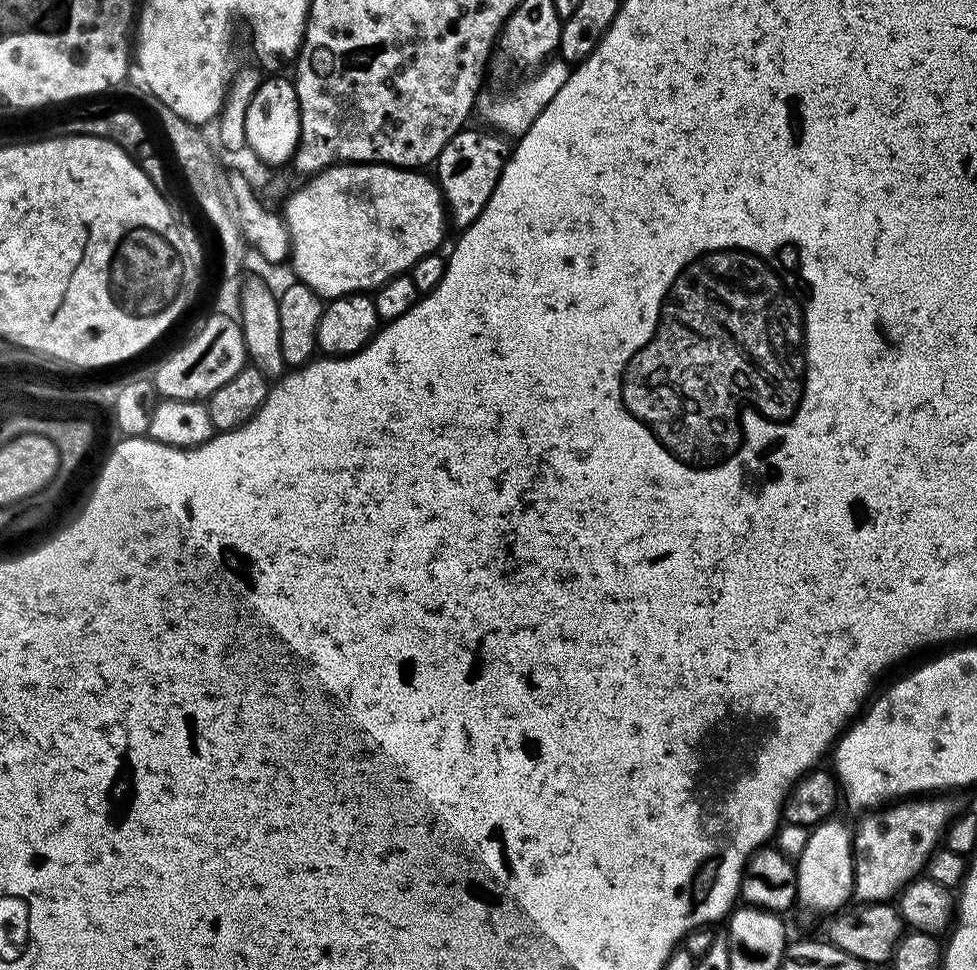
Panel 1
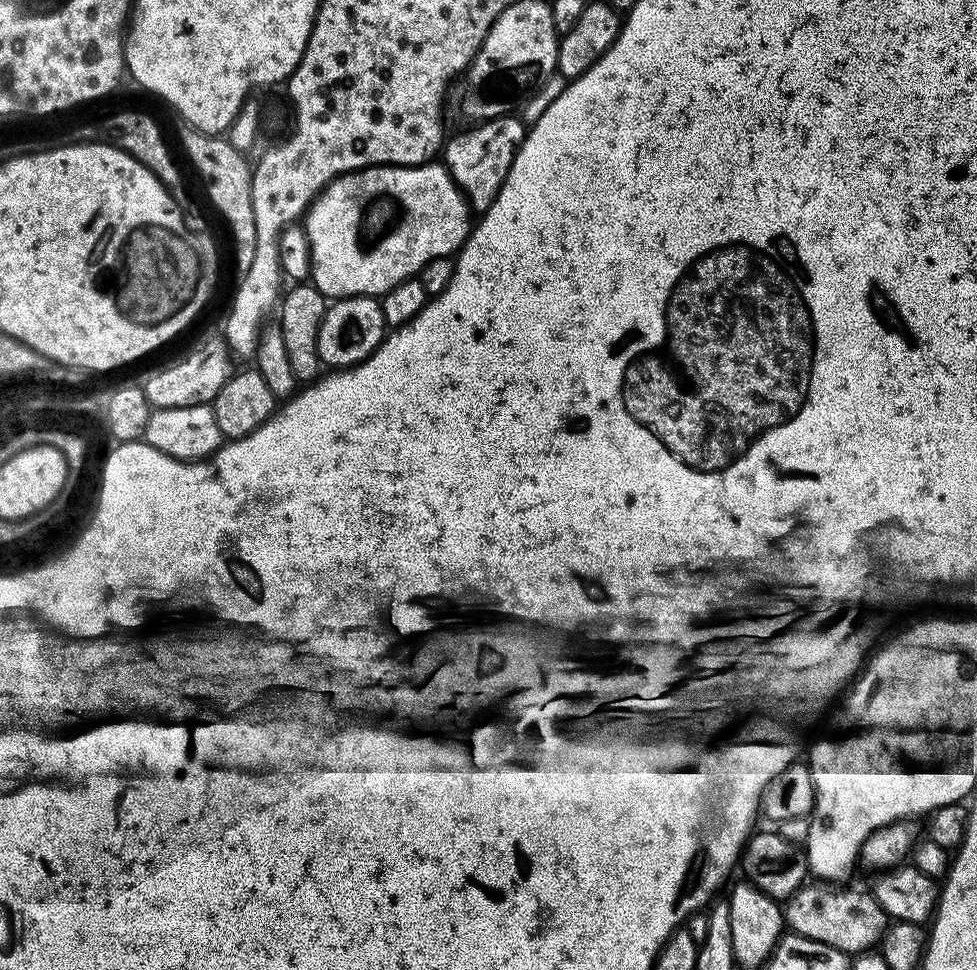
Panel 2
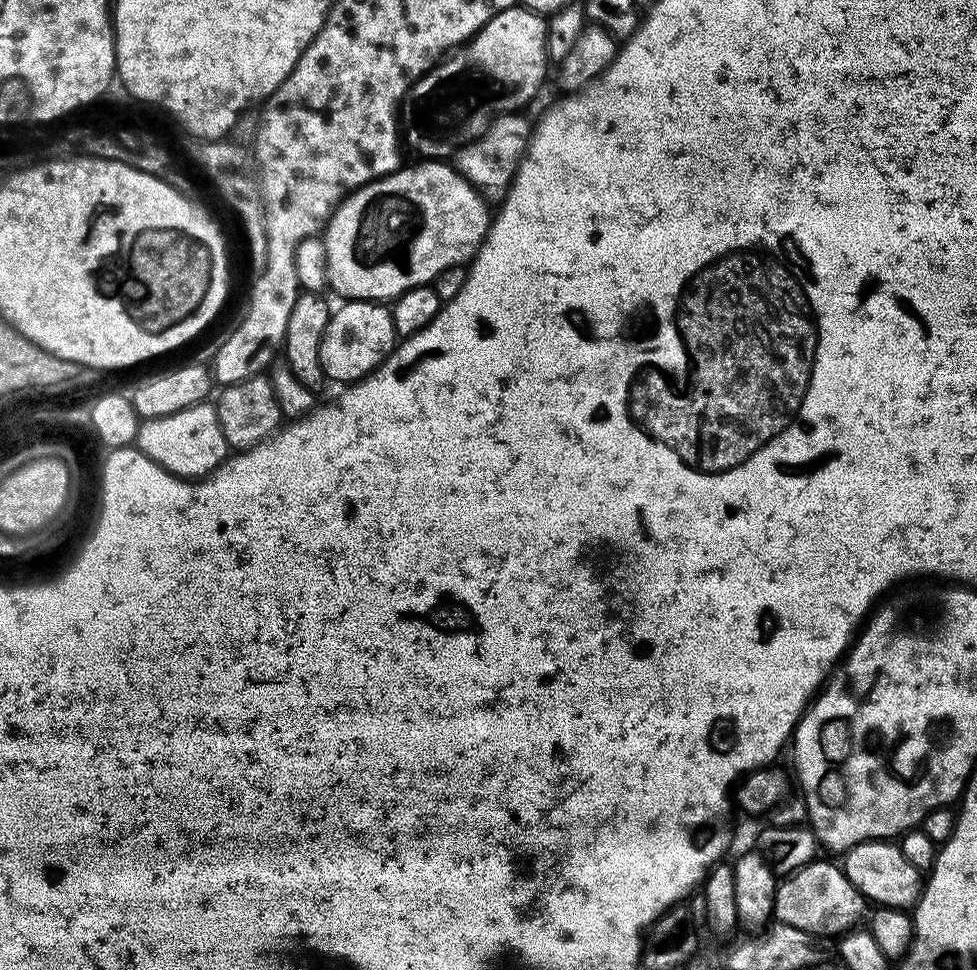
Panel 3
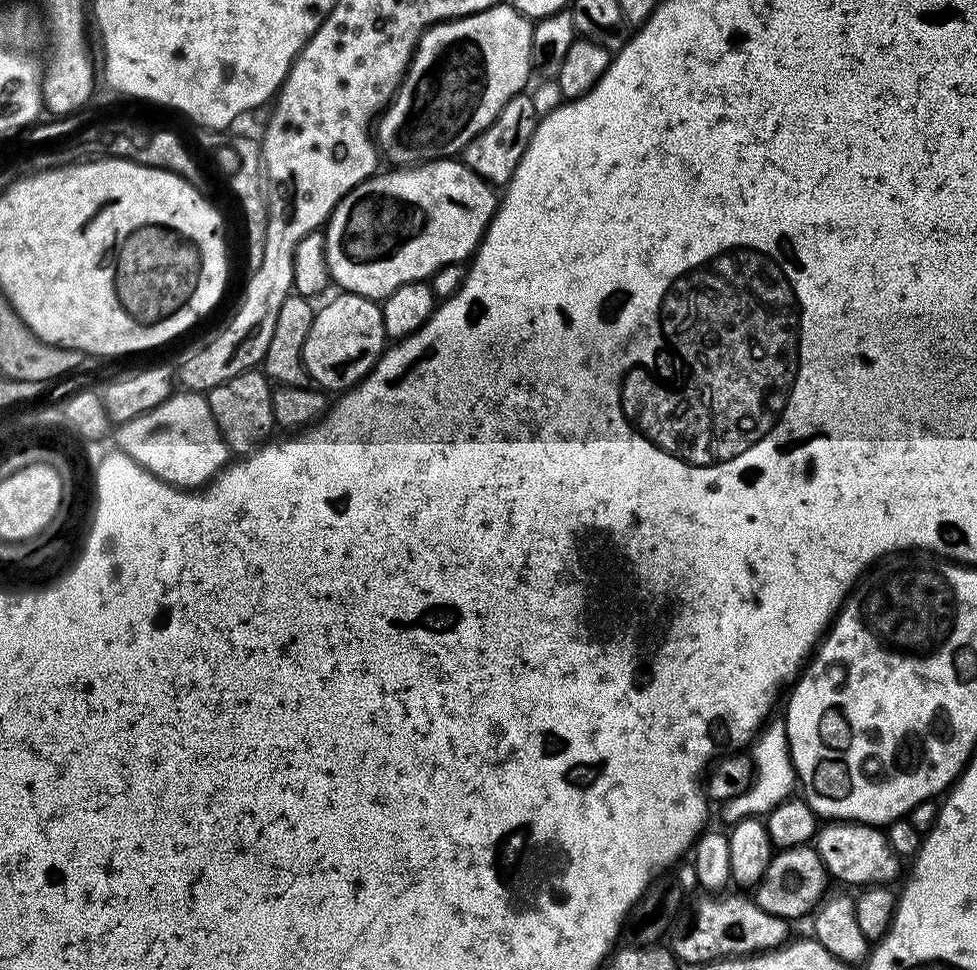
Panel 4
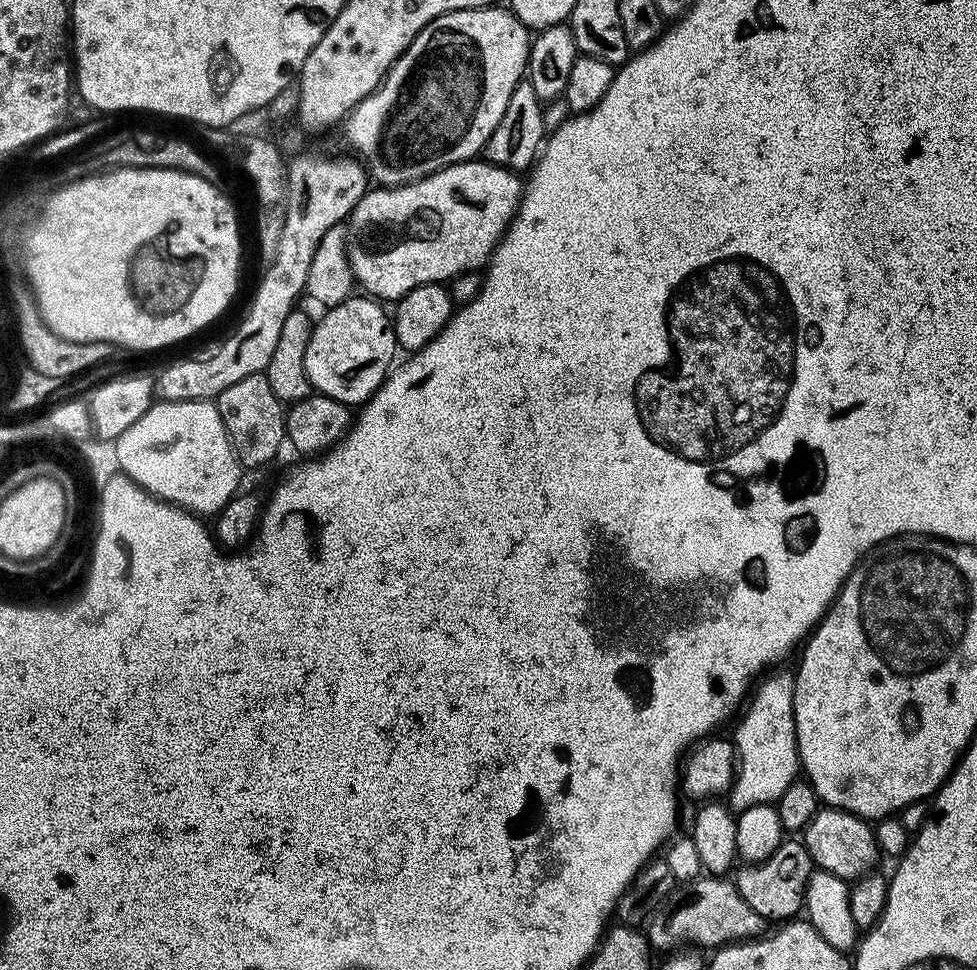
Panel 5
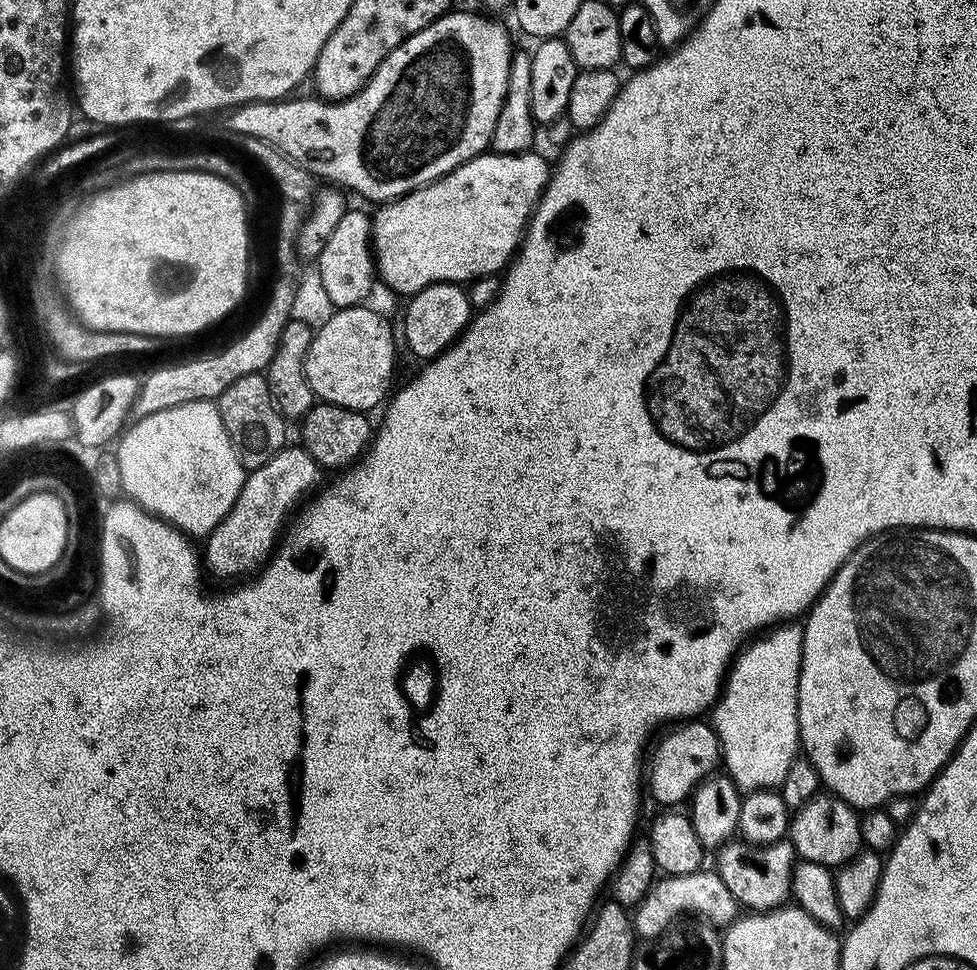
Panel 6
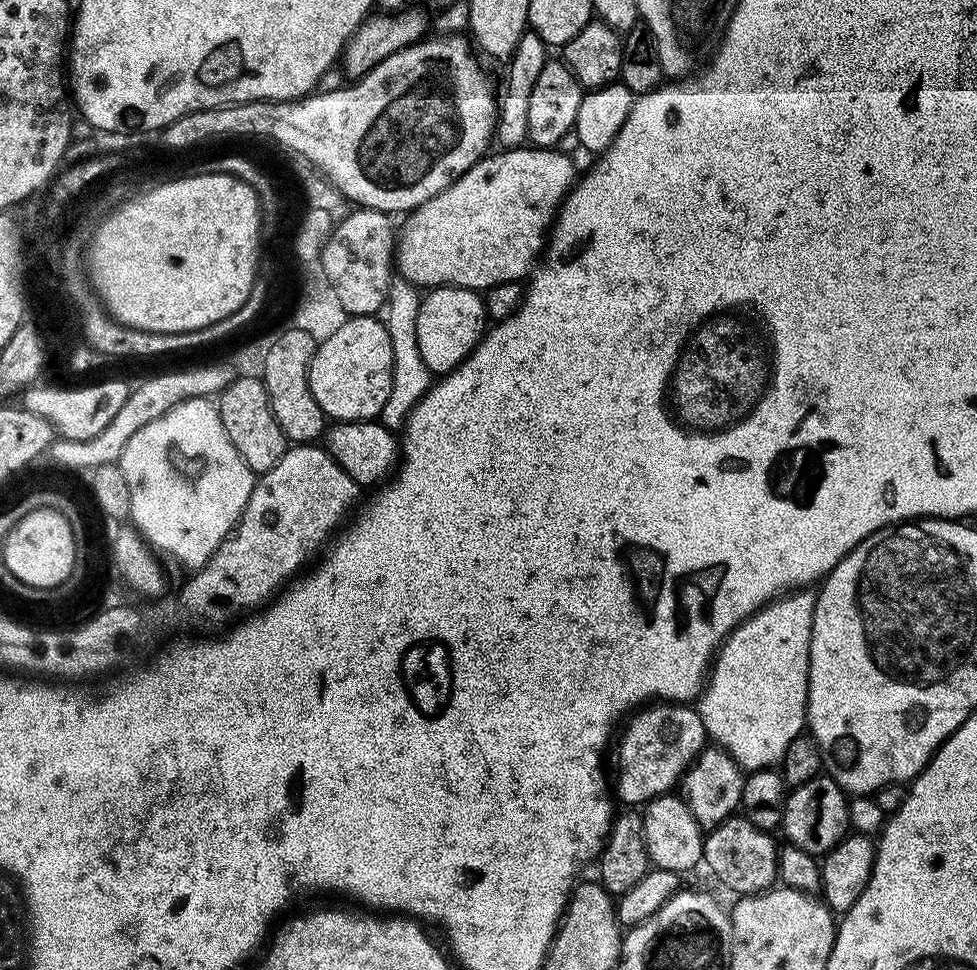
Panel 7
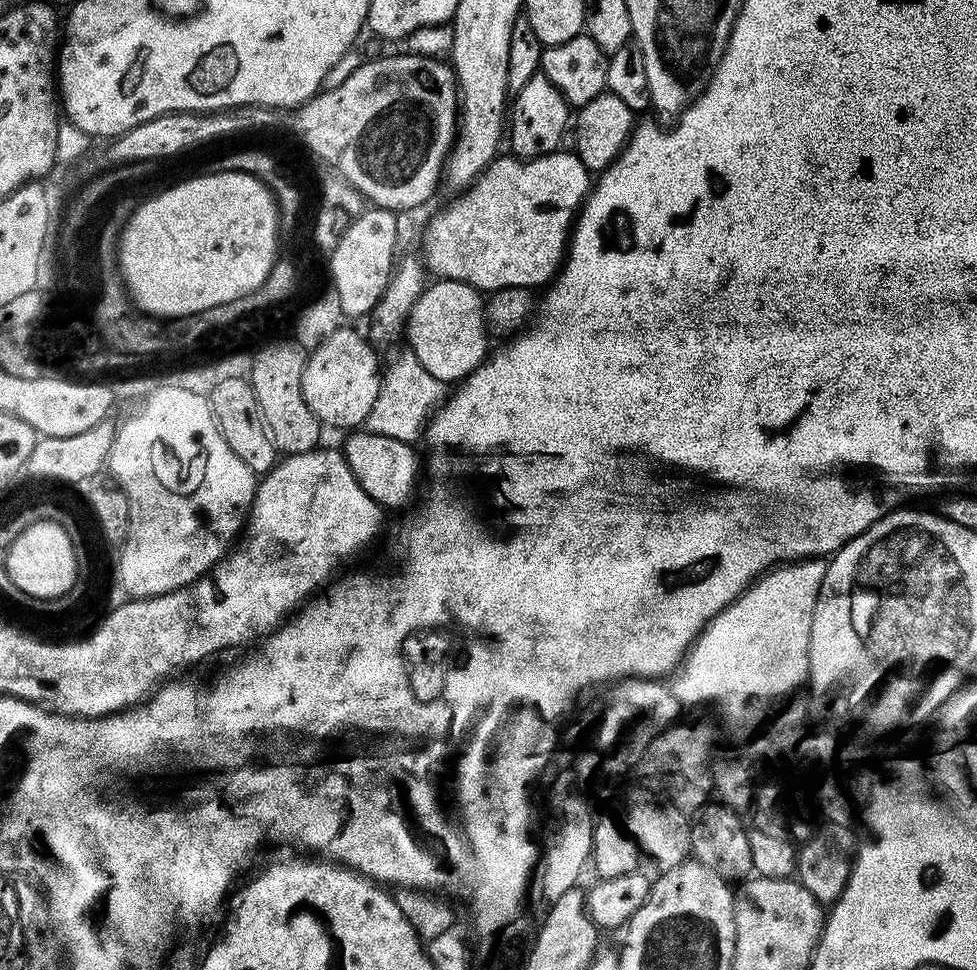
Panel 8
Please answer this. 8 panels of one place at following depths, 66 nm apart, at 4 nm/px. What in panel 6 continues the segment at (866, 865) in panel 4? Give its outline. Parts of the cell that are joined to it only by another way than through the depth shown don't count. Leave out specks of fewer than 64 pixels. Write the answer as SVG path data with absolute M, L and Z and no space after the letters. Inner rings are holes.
M817 794L791 817L790 839L797 857L839 869L861 851L860 822L861 817L851 804L831 794Z

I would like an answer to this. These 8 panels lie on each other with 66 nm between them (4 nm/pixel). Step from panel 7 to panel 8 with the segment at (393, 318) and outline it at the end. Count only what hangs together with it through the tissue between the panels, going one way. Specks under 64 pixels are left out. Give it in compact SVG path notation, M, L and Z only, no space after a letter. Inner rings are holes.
M404 348L381 375L378 399L371 406L364 426L367 431L382 434L383 437L398 438L399 441L413 443L423 433L428 417L447 397L448 386L445 381L434 378L418 362L410 348Z

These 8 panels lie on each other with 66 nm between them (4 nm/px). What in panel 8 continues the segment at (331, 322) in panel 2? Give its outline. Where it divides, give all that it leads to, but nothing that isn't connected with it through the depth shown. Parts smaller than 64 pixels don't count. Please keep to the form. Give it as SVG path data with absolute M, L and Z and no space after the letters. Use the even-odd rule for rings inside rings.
M350 326L337 327L321 344L311 349L306 366L300 379L300 393L306 402L309 413L317 421L329 424L332 428L348 428L356 430L365 423L370 414L371 406L378 399L382 375L382 362L376 358L372 344L360 332L355 332Z

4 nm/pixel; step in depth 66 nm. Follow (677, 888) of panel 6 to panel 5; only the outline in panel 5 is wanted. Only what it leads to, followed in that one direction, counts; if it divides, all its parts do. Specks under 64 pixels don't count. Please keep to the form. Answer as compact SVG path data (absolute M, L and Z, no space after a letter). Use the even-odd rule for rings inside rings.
M708 874L699 880L691 881L687 888L688 893L677 908L672 908L669 912L657 911L647 921L646 935L653 949L676 950L687 945L684 943L689 940L692 943L689 945L715 950L726 944L759 937L765 931L763 930L766 927L764 917L750 910L750 906L746 906L742 894L738 894L735 883L731 879Z

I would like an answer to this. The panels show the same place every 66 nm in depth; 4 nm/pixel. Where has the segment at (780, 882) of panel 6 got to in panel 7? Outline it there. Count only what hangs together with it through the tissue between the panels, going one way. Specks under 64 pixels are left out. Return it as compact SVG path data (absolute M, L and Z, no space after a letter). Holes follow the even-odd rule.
M737 814L705 835L703 863L737 897L766 892L777 883L780 871L778 844L770 837L767 831L754 827L745 815Z

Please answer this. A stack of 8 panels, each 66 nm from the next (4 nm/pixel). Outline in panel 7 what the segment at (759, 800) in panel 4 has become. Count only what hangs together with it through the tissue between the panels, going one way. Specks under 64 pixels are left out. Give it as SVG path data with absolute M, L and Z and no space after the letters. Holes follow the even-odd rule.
M796 590L767 603L724 637L698 697L698 711L713 745L729 752L745 773L775 769L790 744L802 736L808 719L808 651L816 596Z

